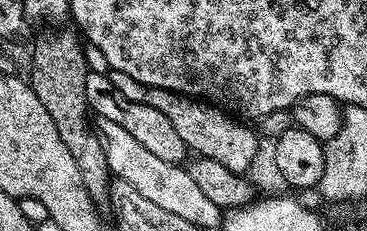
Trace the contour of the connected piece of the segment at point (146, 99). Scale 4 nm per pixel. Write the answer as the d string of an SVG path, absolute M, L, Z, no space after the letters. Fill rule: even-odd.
M112 72L110 79L113 87L117 87L117 91L121 91L121 95L125 95L125 99L145 103L149 107L157 107L157 111L169 115L169 123L173 123L177 135L181 135L181 139L185 139L188 150L192 154L215 159L217 163L221 163L221 167L227 167L234 173L246 174L247 168L254 163L255 156L259 153L260 134L256 130L255 134L247 126L250 124L236 119L220 106L212 105L202 99L184 97L182 93L174 93L161 87L149 87L145 83L137 83L137 79L124 73Z

